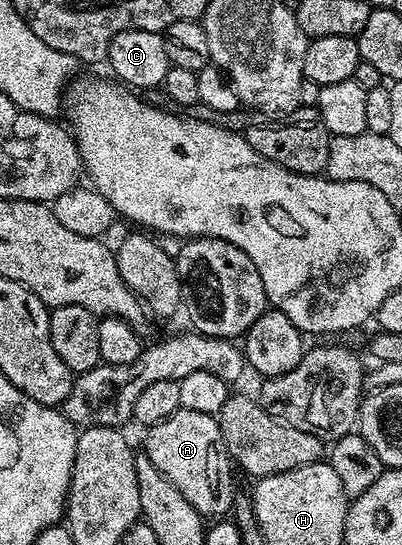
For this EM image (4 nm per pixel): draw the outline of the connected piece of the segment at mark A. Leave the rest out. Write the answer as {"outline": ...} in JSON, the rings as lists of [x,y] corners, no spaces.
{"outline":[[[177,408],[175,412],[168,414],[168,418],[149,425],[147,432],[150,433],[146,436],[144,455],[150,459],[152,466],[156,466],[156,470],[160,470],[160,474],[164,474],[164,478],[168,478],[168,482],[172,482],[172,486],[176,486],[176,490],[180,490],[180,494],[184,494],[184,498],[192,502],[192,506],[202,517],[225,517],[233,506],[236,483],[230,477],[232,461],[227,453],[224,438],[220,434],[217,416],[200,414],[200,410]]]}

